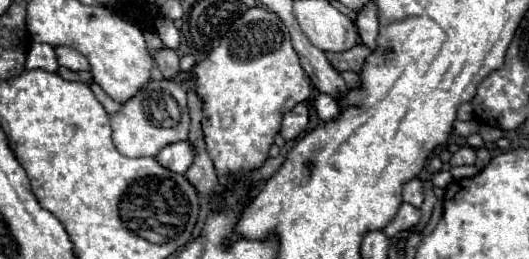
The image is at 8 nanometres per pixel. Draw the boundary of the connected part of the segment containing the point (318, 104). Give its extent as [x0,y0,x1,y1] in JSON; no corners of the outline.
[314,93,339,122]

